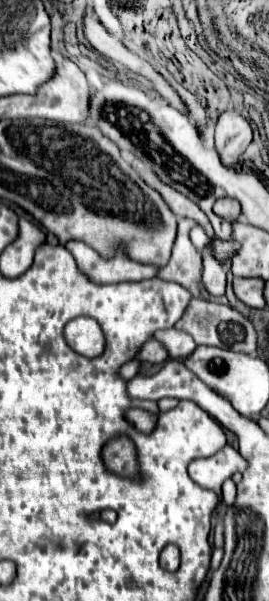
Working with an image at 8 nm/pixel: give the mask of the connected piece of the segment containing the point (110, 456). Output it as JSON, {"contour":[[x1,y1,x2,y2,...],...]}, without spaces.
{"contour":[[118,437,110,441,110,445,106,445,104,449,104,461,114,473,120,475,136,473,136,449,132,441,126,437]]}

